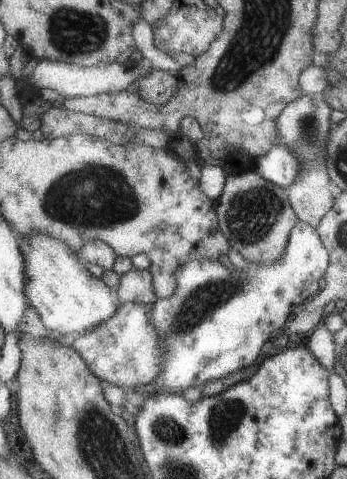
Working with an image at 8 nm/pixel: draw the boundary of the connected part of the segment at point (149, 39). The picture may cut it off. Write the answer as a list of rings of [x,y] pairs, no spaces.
[[[144,18],[136,19],[133,26],[133,35],[143,59],[152,64],[154,68],[164,69],[174,74],[183,69],[174,58],[171,58],[168,53],[160,50],[155,45],[155,34],[151,22]]]

